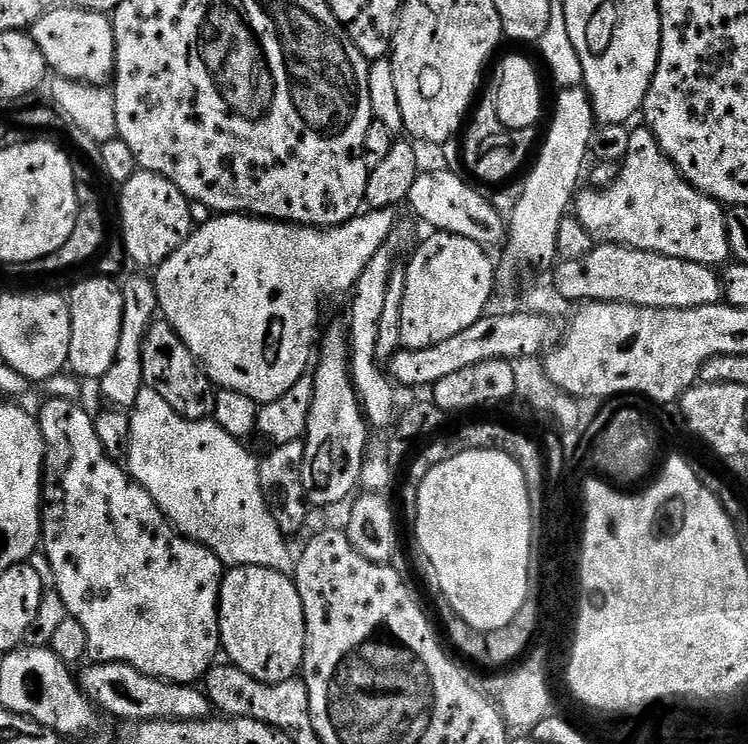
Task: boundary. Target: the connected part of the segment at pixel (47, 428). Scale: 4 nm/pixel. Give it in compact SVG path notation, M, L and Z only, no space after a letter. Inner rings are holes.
M56 396L48 400L38 411L40 429L44 439L44 475L42 477L42 553L54 568L55 591L66 602L69 616L73 616L86 630L89 661L105 664L122 662L142 670L159 680L169 680L175 684L196 684L203 681L204 675L221 655L220 647L220 581L224 579L225 565L206 546L195 544L187 536L181 536L172 523L162 514L160 507L150 498L150 494L134 479L123 463L111 460L98 438L98 430L93 413L87 412L80 404Z

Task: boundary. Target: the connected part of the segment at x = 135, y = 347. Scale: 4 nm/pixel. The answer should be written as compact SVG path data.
M132 276L123 281L124 317L122 318L122 338L118 338L118 354L110 362L110 370L98 381L100 392L104 395L104 404L121 410L135 409L138 394L144 389L142 374L142 342L157 319L160 303L156 297L156 286L151 279L144 276Z

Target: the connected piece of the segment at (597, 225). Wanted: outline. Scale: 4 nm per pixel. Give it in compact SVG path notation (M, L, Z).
M646 126L639 127L632 128L630 150L622 161L620 177L603 190L581 191L574 200L574 215L580 219L593 241L602 244L624 244L628 248L709 266L727 265L732 251L726 234L725 205L705 192L699 192L689 180L685 180L656 141L655 134Z

